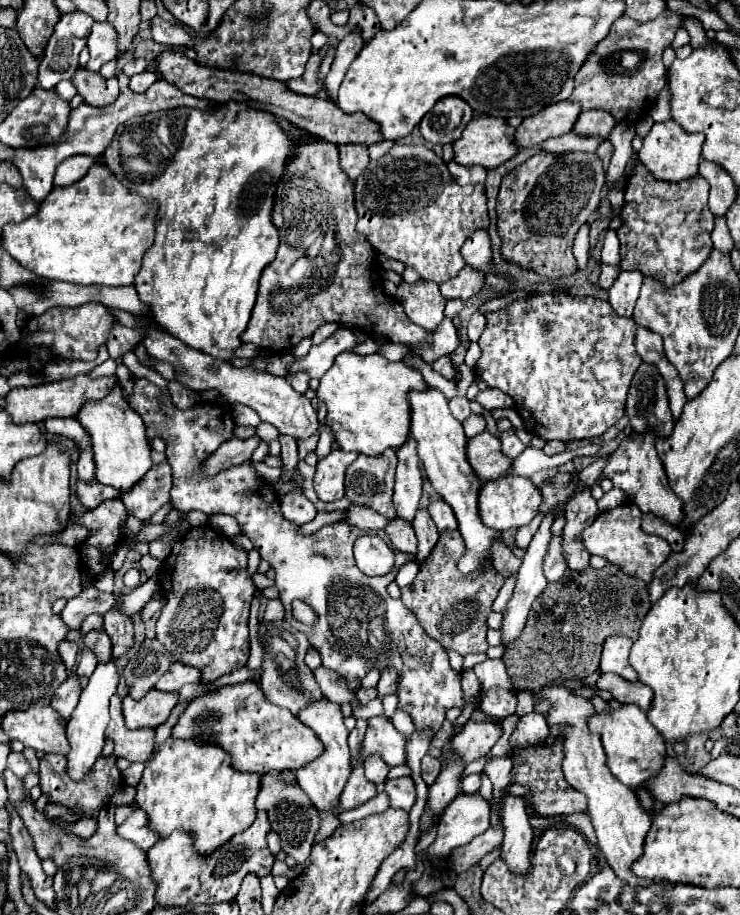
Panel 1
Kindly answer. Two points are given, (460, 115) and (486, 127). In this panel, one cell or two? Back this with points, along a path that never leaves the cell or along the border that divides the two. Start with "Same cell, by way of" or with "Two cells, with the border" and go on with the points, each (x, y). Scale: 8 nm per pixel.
Two cells, with the border (452, 144), (458, 138), (461, 138), (464, 128), (468, 125), (468, 122), (470, 122), (470, 120), (473, 119)

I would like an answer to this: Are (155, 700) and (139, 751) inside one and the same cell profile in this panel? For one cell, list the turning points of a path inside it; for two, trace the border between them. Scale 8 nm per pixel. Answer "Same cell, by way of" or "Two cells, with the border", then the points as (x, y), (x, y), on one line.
Two cells, with the border (123, 699), (121, 709), (122, 714), (124, 715), (125, 725), (128, 728), (131, 728), (132, 730), (147, 727), (155, 729)

